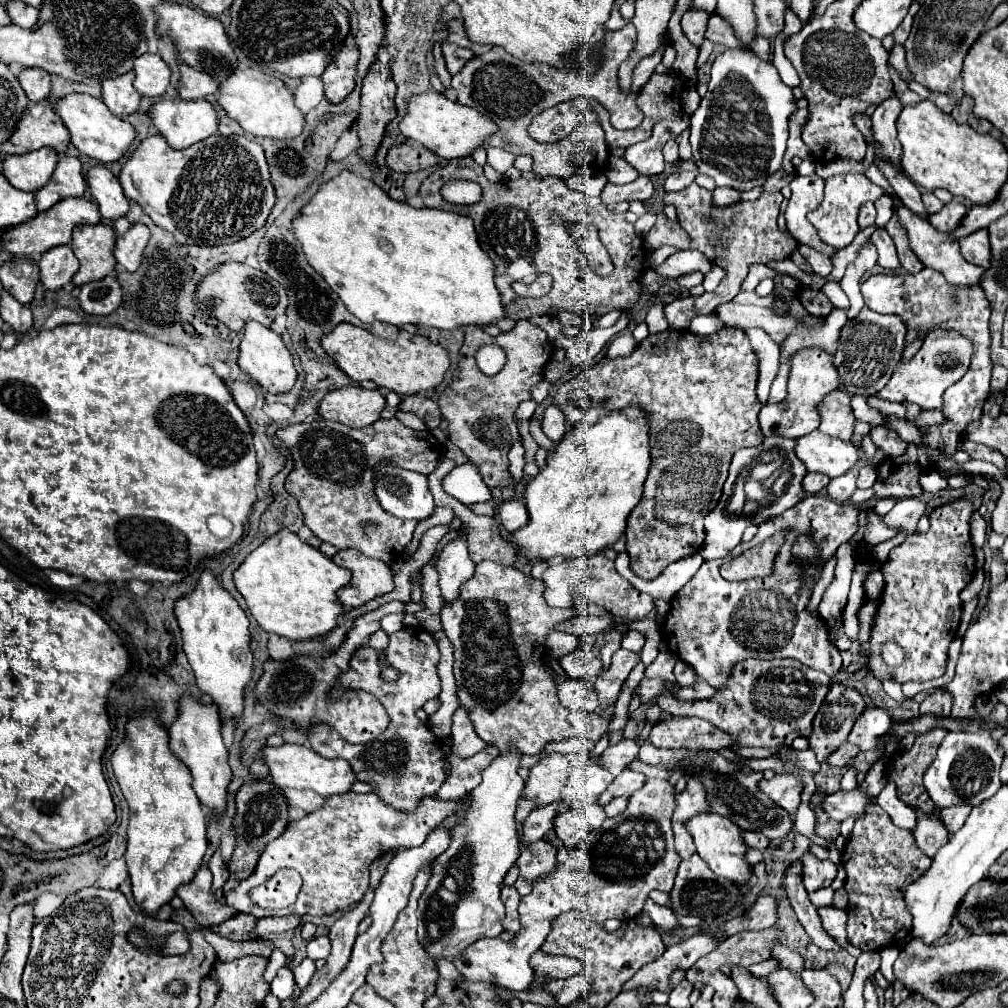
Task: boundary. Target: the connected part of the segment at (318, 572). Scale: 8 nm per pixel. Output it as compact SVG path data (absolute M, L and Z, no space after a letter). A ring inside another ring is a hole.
M281 529L263 545L259 545L253 553L247 555L247 559L235 571L233 579L235 579L237 591L247 601L249 613L255 617L255 621L261 625L263 631L277 633L281 637L287 637L289 641L305 641L305 639L325 635L337 625L339 615L345 611L345 607L337 599L337 591L351 581L351 573L349 569L335 565L319 549L311 547L309 543L303 543L289 529Z

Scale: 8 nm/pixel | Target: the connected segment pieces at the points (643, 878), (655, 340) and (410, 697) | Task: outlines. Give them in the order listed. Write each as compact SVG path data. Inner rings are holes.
M649 779L643 789L639 789L637 793L633 793L629 797L627 809L621 815L607 819L601 825L599 835L593 839L593 847L587 843L587 863L585 865L581 863L577 869L577 851L571 851L565 847L561 847L557 851L559 865L557 865L555 873L545 877L543 881L537 881L537 885L533 885L533 891L527 897L520 899L518 912L522 925L519 933L513 937L513 941L505 943L499 937L475 941L471 945L471 949L461 953L461 957L455 961L455 967L459 969L459 973L467 981L491 981L505 989L525 991L529 987L529 983L533 981L533 969L529 967L529 957L543 945L545 937L549 935L551 921L555 915L561 915L561 913L577 907L579 911L593 913L593 921L597 921L597 923L603 923L605 919L629 921L641 913L641 909L649 897L649 891L659 889L659 891L669 893L673 889L677 865L681 863L681 857L677 855L677 849L673 843L673 831L671 831L673 809L675 809L675 785L671 785L669 781L651 781Z
M723 327L711 335L693 335L689 331L667 329L663 333L649 335L635 347L635 351L629 357L615 357L615 359L603 357L591 369L569 379L557 389L555 405L561 407L571 427L587 419L587 413L579 411L579 407L571 405L569 401L569 393L575 389L583 389L589 395L591 403L597 403L597 409L591 409L591 421L593 415L611 413L613 409L621 409L627 405L639 405L649 413L651 423L649 439L653 461L645 483L665 483L667 499L665 507L659 507L653 495L643 495L643 499L633 507L633 511L627 517L627 529L625 529L627 553L631 559L631 569L635 571L637 577L655 579L667 565L679 561L681 557L693 555L701 549L705 541L703 517L709 511L713 511L713 507L719 503L733 453L741 447L757 445L757 441L763 439L757 419L763 407L755 393L757 377L759 377L759 357L755 355L745 331Z
M405 627L395 631L387 646L387 655L383 657L385 663L397 671L397 679L389 683L381 677L381 668L378 665L380 656L371 647L357 649L349 663L349 669L345 671L345 677L341 677L341 687L373 693L391 719L387 731L383 731L375 741L361 745L347 743L327 723L317 723L309 731L309 743L319 755L327 759L349 761L357 777L369 783L373 787L373 793L377 793L379 797L383 797L383 801L389 801L389 805L397 809L413 809L413 805L417 805L421 797L437 793L437 789L445 781L445 773L441 769L441 753L437 753L441 741L413 715L415 709L423 707L425 701L437 697L441 691L441 681L437 675L439 657L439 647L433 635L425 629Z

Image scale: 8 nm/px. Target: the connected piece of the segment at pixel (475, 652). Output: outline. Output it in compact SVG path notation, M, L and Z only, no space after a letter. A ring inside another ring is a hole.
M481 561L481 563L475 565L475 575L473 575L469 581L465 581L465 585L461 585L461 593L459 593L457 601L455 601L453 605L445 605L445 607L441 609L443 631L445 631L447 639L453 643L453 649L455 649L455 679L457 679L457 701L459 701L459 707L467 709L475 733L477 733L483 741L487 741L487 743L493 741L493 743L501 749L501 753L503 753L503 751L509 751L509 749L515 745L521 753L525 753L525 755L535 755L535 753L543 751L545 745L549 745L549 743L565 741L565 739L571 739L571 737L573 737L573 727L567 723L569 711L559 703L559 699L557 699L557 689L555 689L555 685L553 685L553 679L551 679L551 677L547 675L547 671L545 671L545 655L547 655L545 637L547 637L547 633L551 631L551 627L555 627L557 623L569 619L569 617L573 617L573 615L577 615L577 611L575 611L573 607L571 607L571 609L553 609L553 607L549 607L547 601L545 601L545 597L543 597L543 591L545 591L545 583L543 583L541 579L535 579L535 577L531 577L531 575L525 575L523 571L519 571L519 569L515 569L515 567L505 567L505 565L495 563L495 561ZM510 635L515 651L507 651L507 649L505 649L509 649Z

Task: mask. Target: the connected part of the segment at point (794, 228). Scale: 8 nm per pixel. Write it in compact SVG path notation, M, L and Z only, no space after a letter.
M817 173L797 175L789 187L793 195L785 209L785 223L787 229L791 229L791 235L797 237L799 243L815 247L817 251L823 251L829 257L835 255L835 249L823 245L813 225L807 221L807 213L817 209L817 205L823 201L823 179Z

